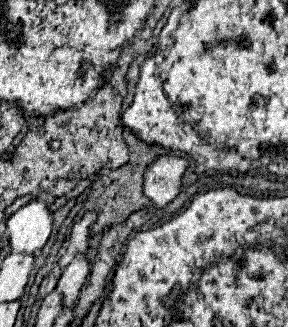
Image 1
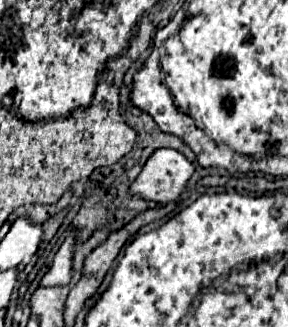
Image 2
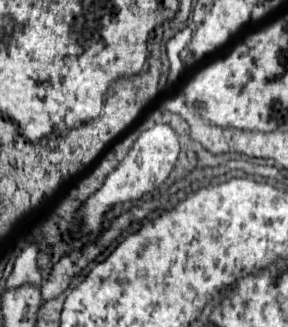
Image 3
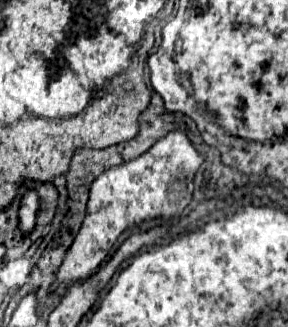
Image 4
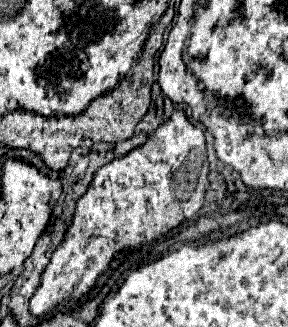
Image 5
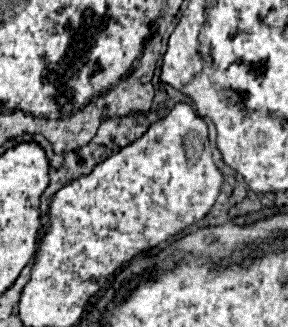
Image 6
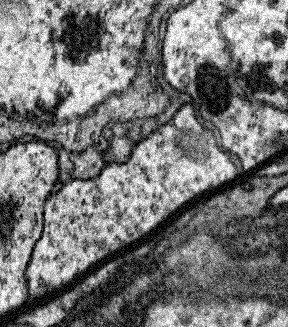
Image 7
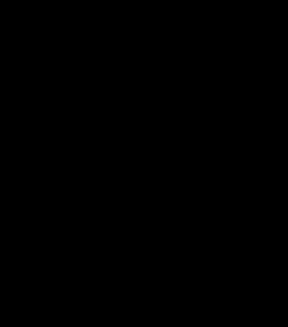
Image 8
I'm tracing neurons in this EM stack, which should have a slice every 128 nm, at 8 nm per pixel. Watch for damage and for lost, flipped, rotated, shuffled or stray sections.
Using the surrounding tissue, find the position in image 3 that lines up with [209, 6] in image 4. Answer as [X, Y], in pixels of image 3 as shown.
[222, 22]

